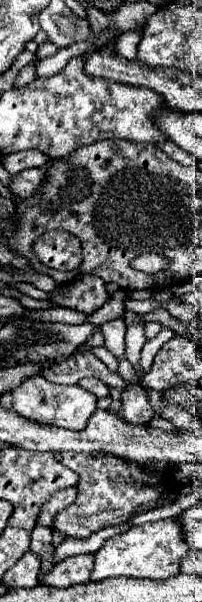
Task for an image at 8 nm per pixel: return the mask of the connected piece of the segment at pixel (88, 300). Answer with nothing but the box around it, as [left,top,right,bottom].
[49,274,109,314]

